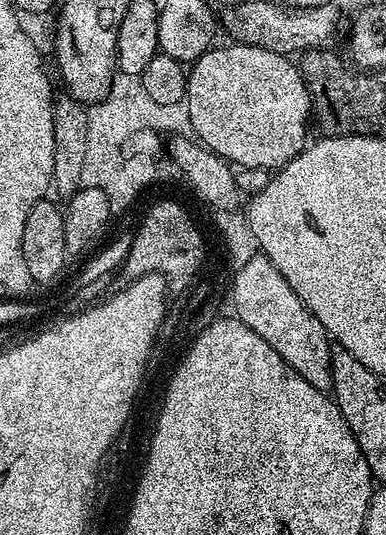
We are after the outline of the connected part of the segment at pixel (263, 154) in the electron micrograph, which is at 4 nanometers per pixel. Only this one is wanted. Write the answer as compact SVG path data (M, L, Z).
M231 41L228 44L228 47L212 46L211 50L190 64L185 100L186 122L194 138L207 145L214 155L227 160L228 164L236 168L252 167L274 172L284 167L290 159L296 159L308 142L311 98L303 74L288 56L278 55L269 49L250 47L248 43Z

